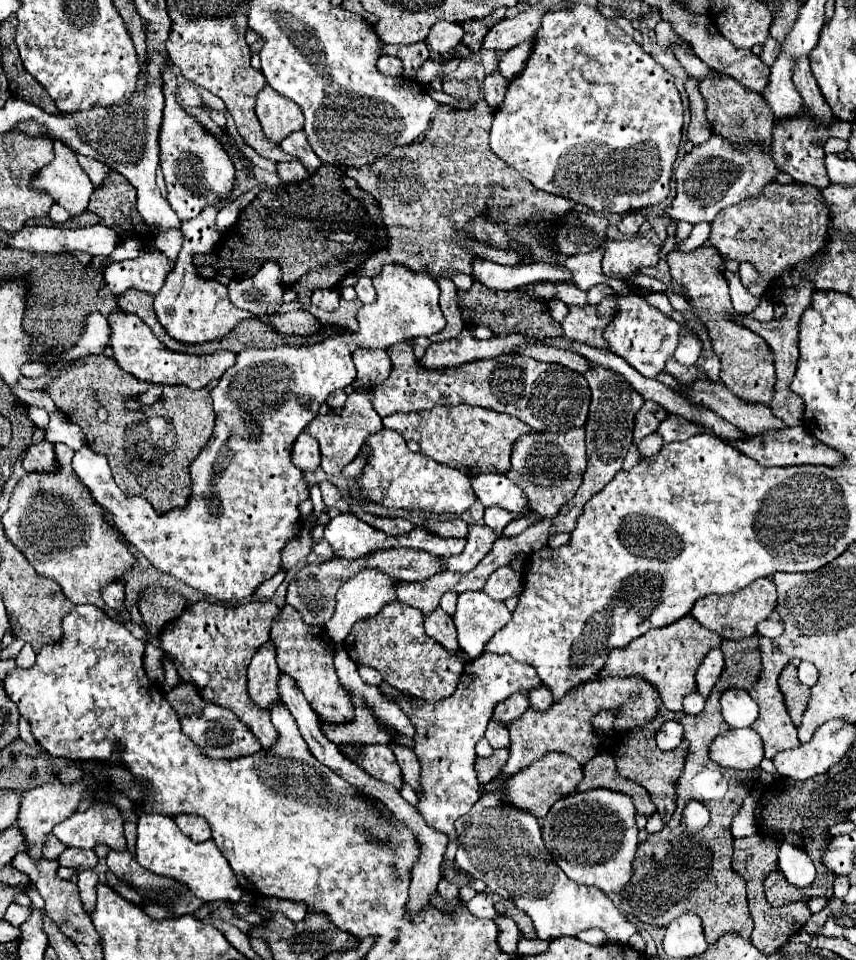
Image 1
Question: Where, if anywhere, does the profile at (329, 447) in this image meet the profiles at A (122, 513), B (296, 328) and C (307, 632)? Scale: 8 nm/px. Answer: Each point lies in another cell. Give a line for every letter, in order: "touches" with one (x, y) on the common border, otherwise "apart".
A: touches (310, 421)
B: apart
C: apart

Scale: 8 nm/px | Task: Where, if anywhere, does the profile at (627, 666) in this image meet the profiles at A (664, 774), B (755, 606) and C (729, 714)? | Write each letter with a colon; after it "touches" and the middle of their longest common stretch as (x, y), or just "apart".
A: touches (670, 709)
B: touches (704, 626)
C: apart

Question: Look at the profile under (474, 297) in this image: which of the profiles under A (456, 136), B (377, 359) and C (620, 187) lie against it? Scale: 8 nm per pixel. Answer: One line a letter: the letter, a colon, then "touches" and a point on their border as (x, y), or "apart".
A: touches (460, 312)
B: apart
C: apart

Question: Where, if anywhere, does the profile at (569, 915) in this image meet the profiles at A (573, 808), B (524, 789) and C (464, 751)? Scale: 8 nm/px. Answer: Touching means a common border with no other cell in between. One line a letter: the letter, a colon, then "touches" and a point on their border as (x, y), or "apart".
A: touches (561, 869)
B: touches (516, 807)
C: touches (459, 818)

